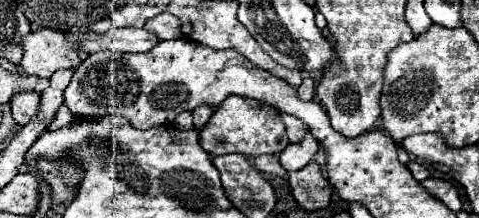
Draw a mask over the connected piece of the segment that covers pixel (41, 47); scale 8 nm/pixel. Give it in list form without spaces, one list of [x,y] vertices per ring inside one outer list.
[[[38,29],[28,33],[22,39],[22,49],[24,57],[20,67],[26,71],[26,75],[50,77],[58,69],[76,69],[80,65],[74,43],[62,31]]]

